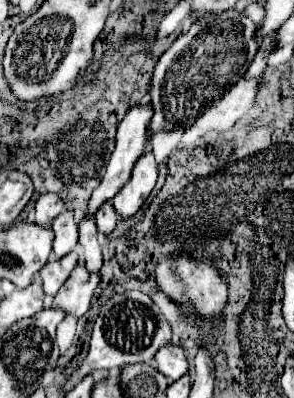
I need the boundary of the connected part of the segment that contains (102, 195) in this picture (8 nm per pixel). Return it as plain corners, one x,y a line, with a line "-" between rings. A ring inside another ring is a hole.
135,106
135,108
131,108
131,110
125,114
123,122
121,122
119,128
117,128
115,150
113,150
111,160
109,160
109,164
107,164
107,172
105,172
101,184
91,192
89,208
87,208
87,216
89,216
89,218
95,216
95,212
99,210
101,204
113,200
113,196
115,196
115,194
127,184
127,180
131,178
131,170
133,170
137,158
141,156
145,144
147,144
147,122
149,122
149,120
151,120
151,106

